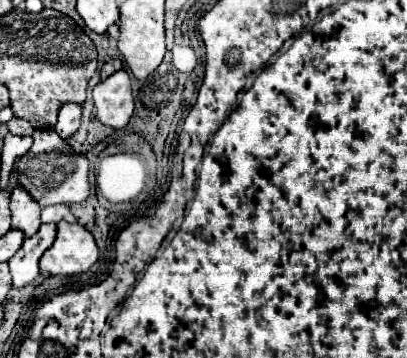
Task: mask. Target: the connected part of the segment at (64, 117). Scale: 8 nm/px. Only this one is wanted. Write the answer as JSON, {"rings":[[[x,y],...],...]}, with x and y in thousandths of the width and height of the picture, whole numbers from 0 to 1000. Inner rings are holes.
{"rings":[[[155,293],[145,310],[145,332],[135,344],[135,366],[145,372],[150,388],[170,388],[199,349],[199,293]]]}

